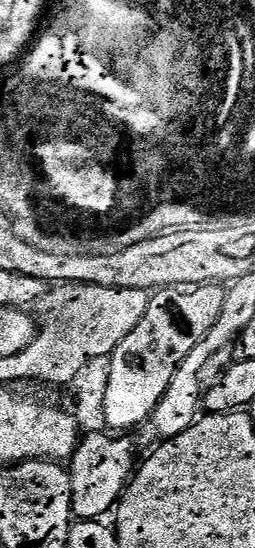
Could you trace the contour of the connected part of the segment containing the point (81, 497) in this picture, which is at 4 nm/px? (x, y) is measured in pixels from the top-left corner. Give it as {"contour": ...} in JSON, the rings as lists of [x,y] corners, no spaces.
{"contour":[[[103,432],[92,433],[89,437],[87,434],[77,445],[74,456],[70,458],[72,512],[81,521],[95,521],[103,518],[103,513],[111,514],[124,496],[124,490],[127,489],[138,465],[136,449],[128,438],[131,436]]]}

